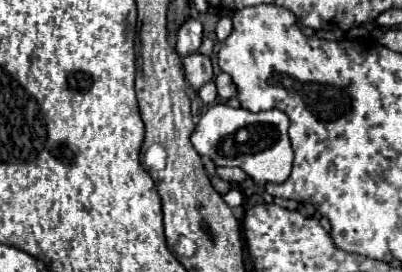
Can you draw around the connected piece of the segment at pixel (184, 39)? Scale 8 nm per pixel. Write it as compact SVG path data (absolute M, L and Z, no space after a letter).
M187 19L177 31L177 51L181 55L197 53L203 41L203 27L197 19Z

